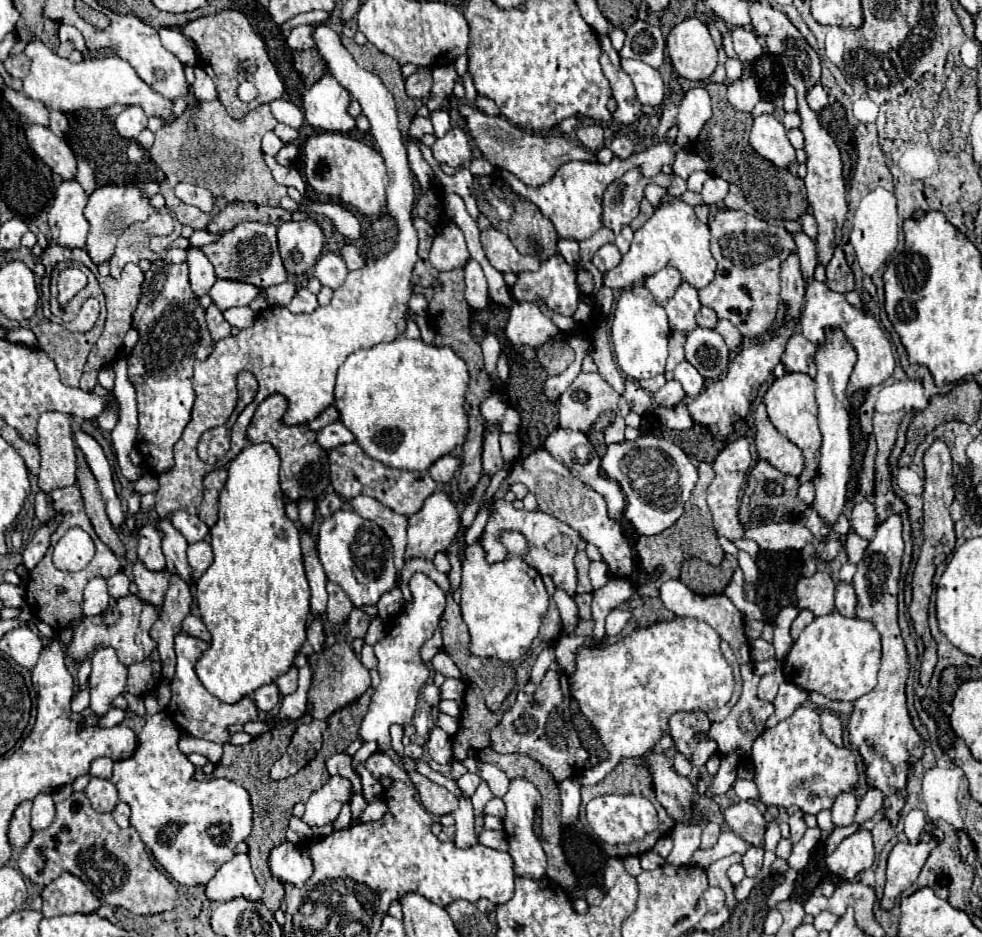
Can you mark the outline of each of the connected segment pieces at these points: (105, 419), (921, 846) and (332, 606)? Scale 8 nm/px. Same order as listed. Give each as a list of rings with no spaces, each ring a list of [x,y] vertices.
[[[103,411],[99,417],[97,417],[97,425],[103,429],[103,431],[111,431],[115,425],[117,425],[117,419],[119,415],[115,411]]]
[[[937,839],[929,843],[897,843],[887,859],[887,883],[881,899],[881,909],[891,909],[895,905],[897,895],[901,895],[907,887],[917,881],[921,867],[925,865],[929,853],[935,849]]]
[[[327,583],[327,593],[329,593],[329,603],[327,603],[327,619],[331,623],[339,623],[339,621],[347,621],[353,605],[349,601],[349,597],[345,595],[343,589],[339,589],[339,585],[335,583]]]

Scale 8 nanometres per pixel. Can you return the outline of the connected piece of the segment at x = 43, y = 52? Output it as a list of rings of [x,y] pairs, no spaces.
[[[31,41],[25,47],[25,55],[31,57],[31,69],[27,79],[23,79],[23,93],[27,97],[39,99],[51,111],[77,111],[77,109],[105,109],[111,105],[139,105],[147,117],[159,117],[165,123],[173,123],[177,117],[173,113],[173,101],[155,93],[149,85],[145,85],[135,69],[119,59],[87,59],[81,63],[71,63],[67,59],[57,57],[47,45],[41,41]]]

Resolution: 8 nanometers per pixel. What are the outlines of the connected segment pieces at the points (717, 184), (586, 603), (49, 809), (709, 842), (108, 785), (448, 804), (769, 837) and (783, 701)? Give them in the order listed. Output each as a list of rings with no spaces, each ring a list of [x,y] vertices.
[[[709,177],[703,185],[703,191],[701,191],[701,197],[707,205],[719,205],[725,195],[729,193],[729,183],[721,177]]]
[[[585,593],[585,595],[575,595],[573,599],[575,599],[577,609],[579,609],[579,619],[591,619],[591,599],[593,599],[593,595]]]
[[[41,793],[33,799],[33,811],[31,811],[31,829],[33,833],[43,831],[51,825],[55,819],[55,803],[49,793]]]
[[[705,823],[703,825],[703,835],[701,835],[701,849],[711,849],[717,843],[719,837],[719,825],[717,823]]]
[[[93,777],[89,781],[89,785],[85,787],[85,795],[87,795],[91,807],[99,813],[111,813],[115,809],[115,805],[119,803],[115,785],[111,781],[99,779],[99,777]]]
[[[411,771],[411,781],[417,785],[417,791],[419,791],[419,797],[421,797],[421,803],[423,807],[433,813],[433,815],[447,815],[447,813],[453,813],[459,805],[459,799],[449,793],[445,787],[429,781],[427,777],[423,777],[421,773],[417,771]]]
[[[771,819],[767,823],[767,829],[765,829],[764,835],[764,849],[768,851],[775,851],[775,845],[779,843],[781,839],[781,833],[779,833],[779,825],[775,819]]]
[[[779,689],[777,701],[773,701],[775,711],[767,719],[767,727],[775,727],[779,721],[787,719],[797,707],[801,707],[807,701],[807,691],[805,689]]]

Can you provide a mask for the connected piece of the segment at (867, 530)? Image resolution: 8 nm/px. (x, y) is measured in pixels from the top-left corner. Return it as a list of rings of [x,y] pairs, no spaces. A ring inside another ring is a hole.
[[[873,497],[863,499],[861,503],[855,505],[853,515],[851,515],[851,531],[857,533],[863,539],[869,539],[875,535],[877,529],[877,515],[873,507]]]

